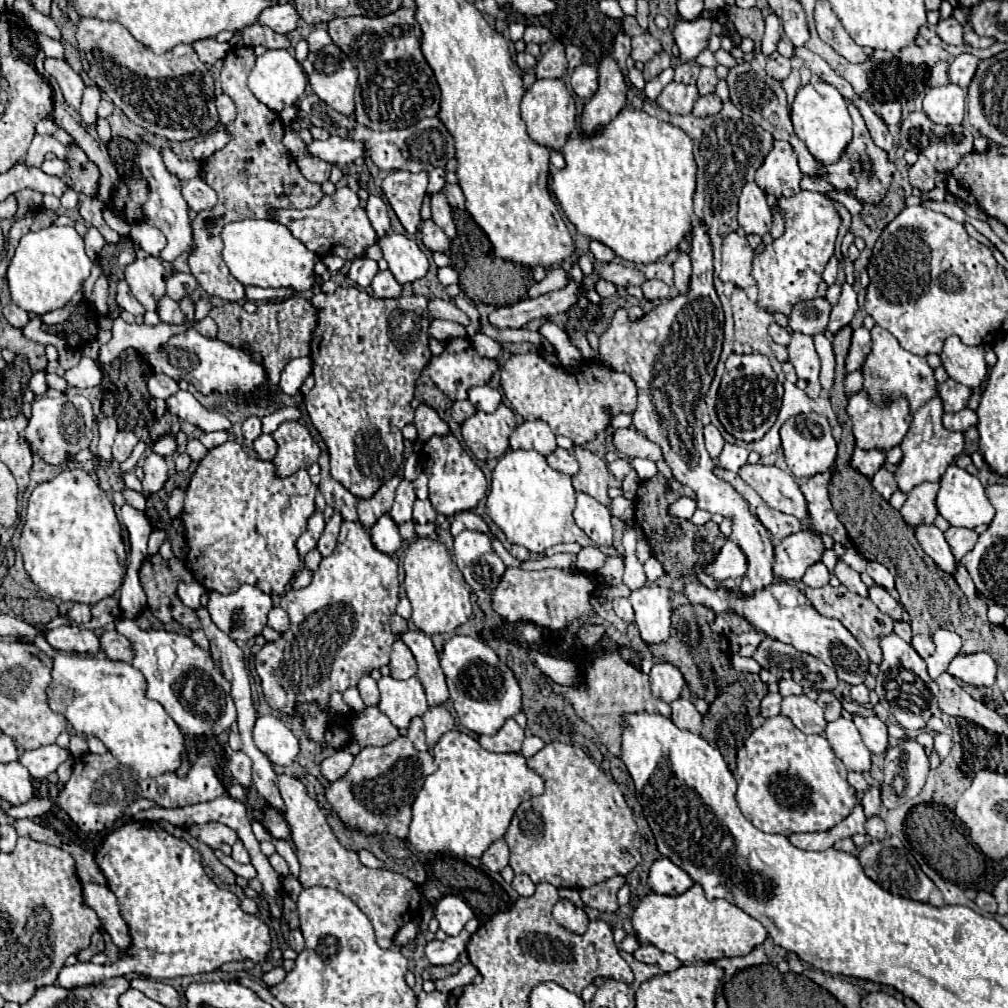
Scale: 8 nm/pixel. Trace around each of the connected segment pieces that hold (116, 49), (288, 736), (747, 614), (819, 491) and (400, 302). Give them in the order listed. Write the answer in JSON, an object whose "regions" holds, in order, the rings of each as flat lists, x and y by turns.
{"regions":[[[83,17,77,25,79,57,85,73,95,81,101,91,141,129,167,139,167,141,189,141,213,131,219,125,219,115,213,101,213,77,205,63,199,61,191,45,177,45,173,51,155,55,149,47,141,45,123,25,105,23,99,19]],[[273,715,257,717,253,727,253,741,257,749,261,749,261,753,265,753,265,757,279,767,291,765,299,753,297,737,281,723,279,717]],[[689,581,685,587,685,595,689,597,689,601,693,605,701,603,701,605,713,609,715,613,735,611,745,621,749,621,757,631,763,631,767,637,779,639,783,643,793,645,797,651,817,657,819,661,829,665,841,681,845,681,849,685,859,685,869,675,871,661,869,661,865,649,857,643,857,639,843,627,841,621,829,619,829,617,823,617,821,613,817,613,813,609,813,605,809,605,809,599,795,585,791,585,787,581,771,583,767,589,763,589,759,593,751,593,751,595,739,595,737,591,727,593,723,587,709,589,699,581]],[[829,469,829,473,809,477,801,485,801,491,803,491,803,495,807,499,807,507,809,507,809,527,813,527,821,533,829,533,843,547,851,547,853,543,849,541,845,527,841,525,837,515,831,513,831,501,829,501,827,489,829,489,829,481,833,479,833,473,835,473,835,469]],[[339,287,331,295,317,291,309,301,317,313,311,341,315,384,309,395,305,395,305,407,329,449,331,477,355,497,369,499,399,471,399,465,403,463,401,429,413,421,411,399,415,381,431,357,427,335,431,325,431,319,427,317,427,297,411,295,399,299,375,299,355,287]]]}

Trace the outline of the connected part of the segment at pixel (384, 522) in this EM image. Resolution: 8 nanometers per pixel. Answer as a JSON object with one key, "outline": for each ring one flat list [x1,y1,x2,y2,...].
{"outline":[[383,515,373,527,371,527,371,541,375,549,379,549,385,555,393,555,401,547,399,527,389,515]]}

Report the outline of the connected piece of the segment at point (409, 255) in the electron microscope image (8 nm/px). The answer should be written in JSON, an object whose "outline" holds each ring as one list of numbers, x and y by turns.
{"outline":[[393,233,393,235,385,235,379,241,379,245,385,261,389,263,389,271,401,285,425,277,429,269,429,261,413,239]]}

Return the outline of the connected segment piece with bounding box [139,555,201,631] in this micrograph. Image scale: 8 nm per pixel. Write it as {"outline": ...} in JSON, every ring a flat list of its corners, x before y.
{"outline":[[149,555,141,569,139,569,139,581,141,581,141,587,143,591,147,593,147,607,151,609,151,613,161,621,161,623,171,623,171,621,177,621,185,627,189,627,191,631,195,629,201,629,201,621,199,617,195,615,193,609,185,607,181,603,181,599,177,597,177,581,183,579,183,581,191,581,191,573,187,571,187,567,179,561,179,559,171,559,171,561,163,561,161,555]]}

